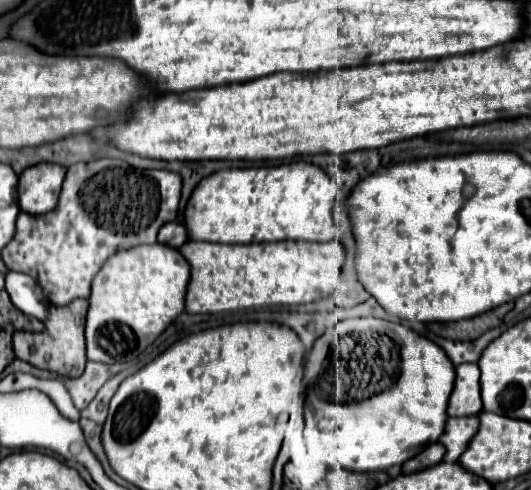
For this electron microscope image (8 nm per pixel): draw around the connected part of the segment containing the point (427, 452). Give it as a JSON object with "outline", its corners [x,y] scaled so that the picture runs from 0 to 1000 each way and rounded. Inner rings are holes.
{"outline":[[[823,902],[823,906],[808,906],[808,914],[800,914],[797,922],[789,922],[785,931],[778,931],[778,939],[766,939],[755,959],[763,967],[774,967],[774,963],[785,963],[785,959],[800,959],[823,943],[831,943],[838,931],[838,914]]]}

